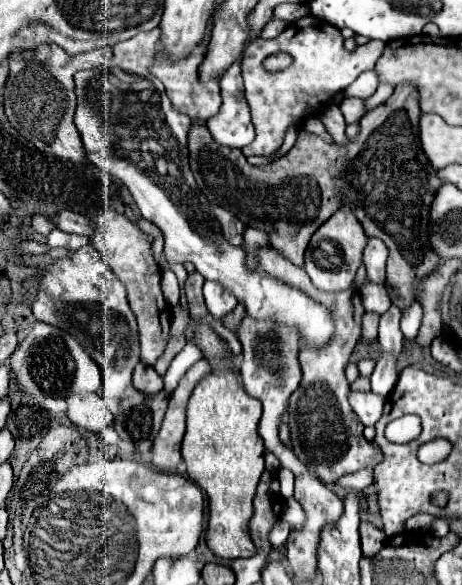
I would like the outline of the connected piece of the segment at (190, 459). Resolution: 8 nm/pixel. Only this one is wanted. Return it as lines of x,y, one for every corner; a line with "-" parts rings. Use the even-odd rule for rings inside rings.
191,323
195,329
195,343
207,353
213,365
213,373
199,381
195,391
191,393
187,405
187,433
183,437
183,461
187,465
187,475
193,483
197,483
209,501
209,521
205,531
207,547
221,559
237,559
251,557
255,553
255,545
247,532
248,524
253,516
253,497
263,473
263,439
257,433
257,425
261,419
261,403
245,393
237,375
229,369
229,357
225,355
225,343
207,327
205,323

